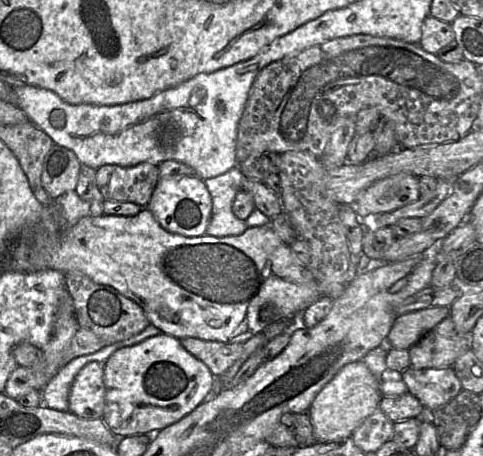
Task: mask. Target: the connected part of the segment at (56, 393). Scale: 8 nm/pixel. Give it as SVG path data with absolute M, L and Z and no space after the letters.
M149 325L141 333L126 340L107 345L95 353L79 356L63 366L42 390L43 405L49 409L69 412L69 393L79 371L90 362L104 364L117 350L133 346L150 337L160 334L160 330Z

